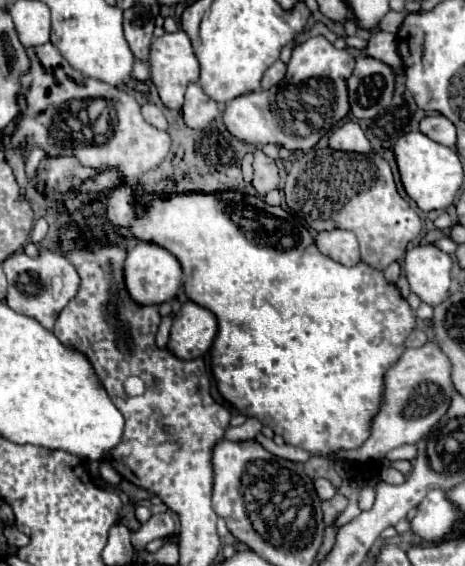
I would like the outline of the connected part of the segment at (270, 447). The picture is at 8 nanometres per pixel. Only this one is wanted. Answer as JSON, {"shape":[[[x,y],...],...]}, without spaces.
{"shape":[[[258,435],[256,441],[270,453],[274,453],[276,457],[282,457],[282,459],[288,459],[288,461],[296,461],[296,463],[304,463],[310,459],[310,453],[306,453],[304,449],[298,449],[298,447],[292,447],[292,445],[276,445],[272,439],[264,437],[264,435]]]}

